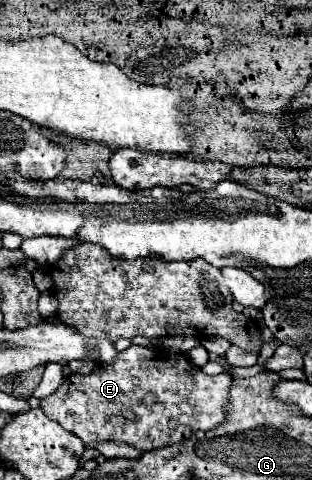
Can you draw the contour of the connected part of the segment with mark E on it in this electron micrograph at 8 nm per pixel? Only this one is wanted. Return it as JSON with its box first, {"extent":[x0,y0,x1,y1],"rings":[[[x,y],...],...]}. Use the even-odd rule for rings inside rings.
{"extent":[41,345,231,453],"rings":[[[131,345],[117,355],[113,365],[97,365],[89,375],[65,377],[55,393],[41,399],[41,409],[49,419],[61,423],[69,433],[75,433],[85,447],[95,447],[99,441],[123,441],[145,453],[181,443],[195,431],[209,431],[221,425],[229,411],[229,385],[231,377],[227,373],[209,377],[183,353]]]}

